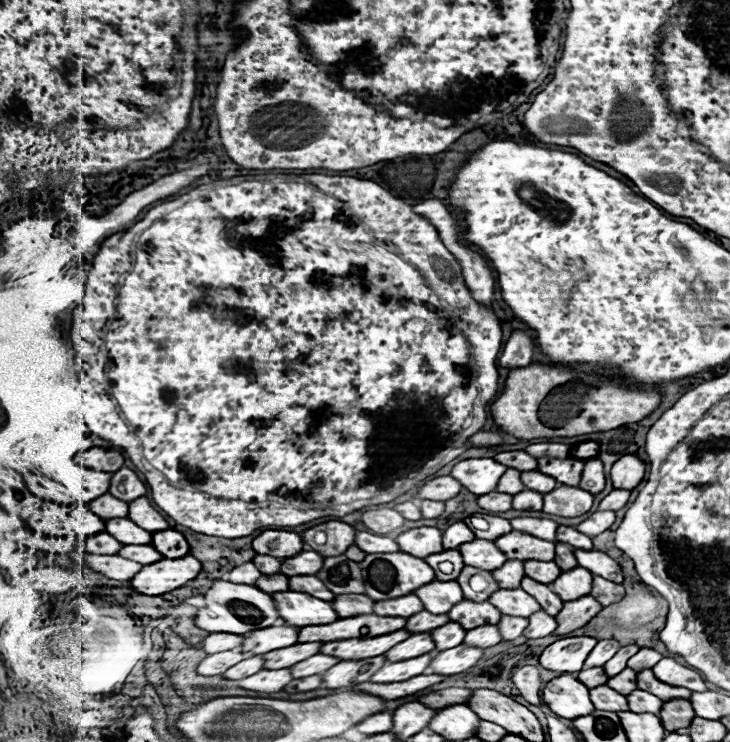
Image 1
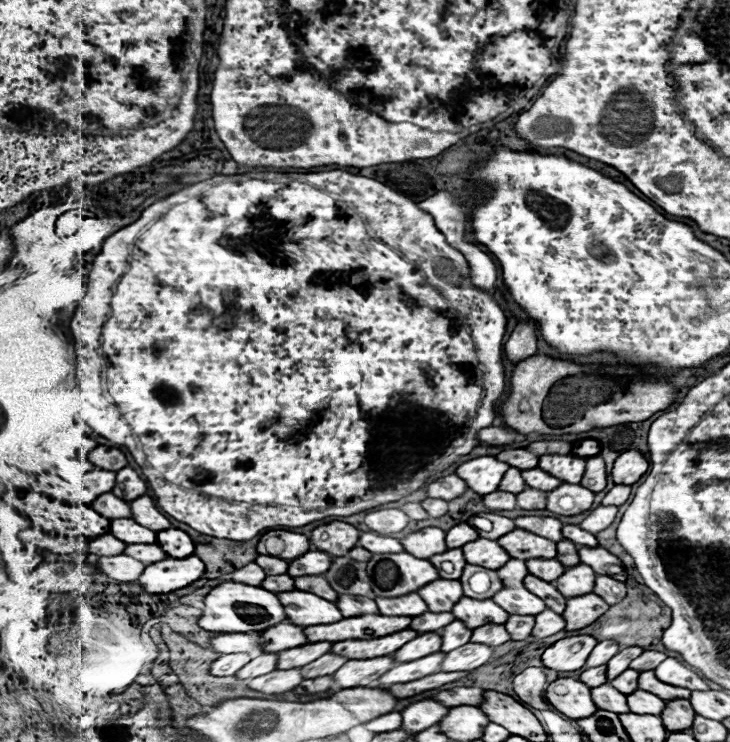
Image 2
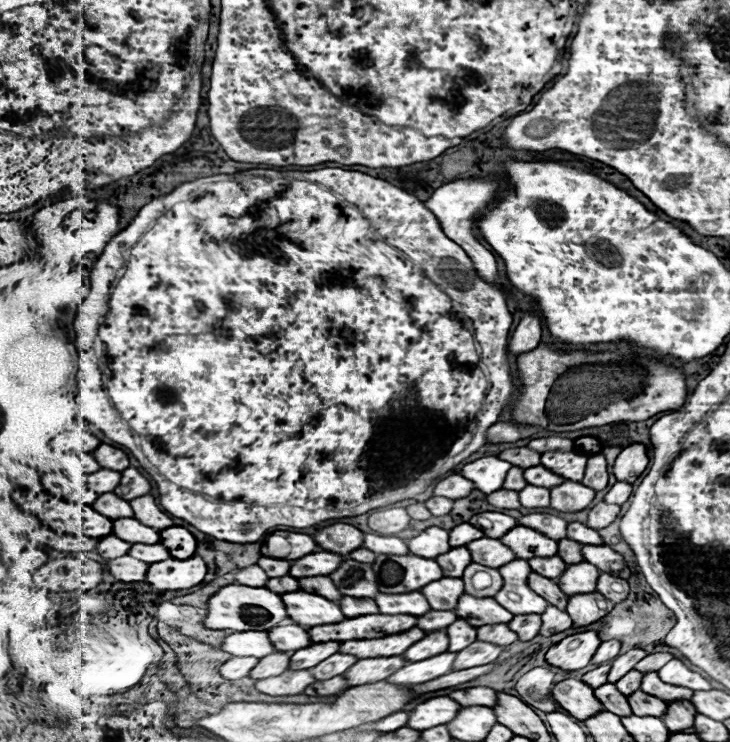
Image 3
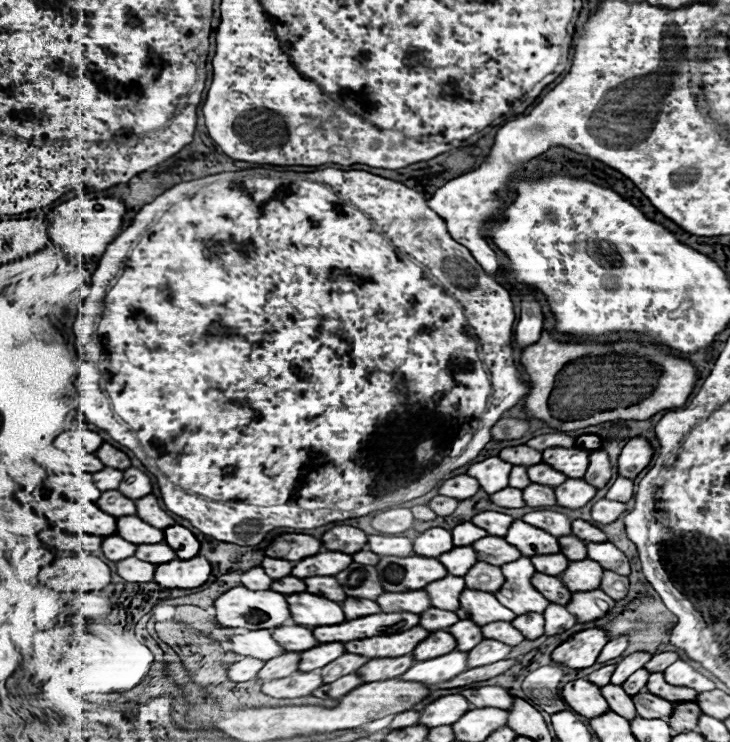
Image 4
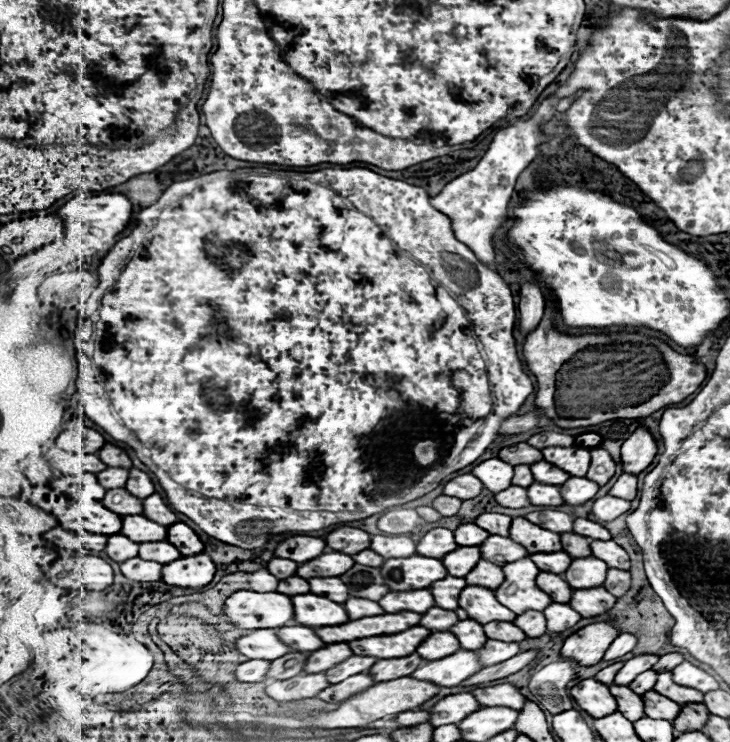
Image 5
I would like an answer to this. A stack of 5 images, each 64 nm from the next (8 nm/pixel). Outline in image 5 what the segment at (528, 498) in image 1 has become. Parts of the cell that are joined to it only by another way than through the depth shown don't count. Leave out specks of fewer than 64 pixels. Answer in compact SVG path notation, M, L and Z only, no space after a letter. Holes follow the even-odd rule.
M540 482L530 484L528 498L534 506L560 506L560 504L564 504L562 494L560 494L560 486L552 486L552 484L540 484Z

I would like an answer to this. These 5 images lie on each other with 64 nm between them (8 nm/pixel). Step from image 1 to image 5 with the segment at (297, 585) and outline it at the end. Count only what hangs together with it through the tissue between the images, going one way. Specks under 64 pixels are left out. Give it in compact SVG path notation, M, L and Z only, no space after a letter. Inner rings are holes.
M332 576L332 578L312 578L312 580L308 580L310 582L310 588L312 588L312 592L320 592L320 594L324 594L324 596L328 596L330 600L336 600L336 602L346 602L348 600L348 588L346 588L346 584L340 580L340 578L336 578L336 576Z

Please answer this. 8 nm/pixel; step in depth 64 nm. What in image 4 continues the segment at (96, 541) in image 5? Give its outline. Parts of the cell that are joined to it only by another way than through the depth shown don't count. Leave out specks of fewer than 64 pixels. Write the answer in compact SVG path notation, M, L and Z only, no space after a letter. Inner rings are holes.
M80 532L78 538L80 538L80 542L82 542L82 548L88 550L88 552L100 550L100 544L102 544L102 540L104 540L102 536L92 536L92 534L84 534L84 532Z

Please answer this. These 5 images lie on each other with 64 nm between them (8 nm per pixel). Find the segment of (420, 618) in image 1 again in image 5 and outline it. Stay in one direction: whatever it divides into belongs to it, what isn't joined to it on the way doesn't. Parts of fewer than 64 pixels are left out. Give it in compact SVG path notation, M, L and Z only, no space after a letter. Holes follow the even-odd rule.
M430 608L428 612L422 614L420 626L428 628L430 632L442 632L450 630L452 624L458 622L458 616L454 610L442 610L442 608Z

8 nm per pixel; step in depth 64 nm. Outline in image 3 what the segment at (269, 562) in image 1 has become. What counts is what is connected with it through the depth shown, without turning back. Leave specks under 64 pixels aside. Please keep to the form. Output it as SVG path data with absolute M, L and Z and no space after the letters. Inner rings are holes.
M262 556L258 560L258 566L264 568L264 572L268 576L286 576L288 574L288 568L290 568L290 562L288 560L280 560L280 558L268 558L268 556Z

